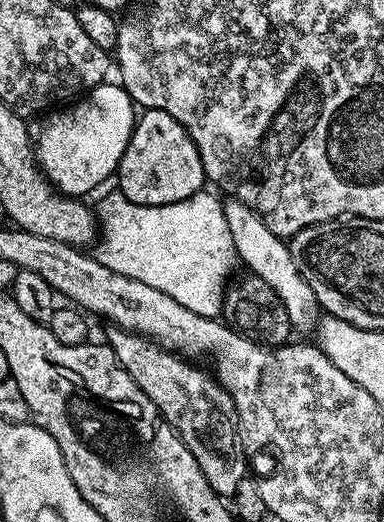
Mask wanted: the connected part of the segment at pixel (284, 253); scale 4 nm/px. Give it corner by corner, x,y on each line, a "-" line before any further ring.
230,199
225,202
225,206
228,231
232,235
232,243
238,252
239,262
243,266
247,265
250,268
247,270
253,276
264,279
264,283
268,283
268,287
272,287
272,291
280,295
284,303
284,311
288,311
290,328
295,334
313,334
320,320
320,306
312,287
308,287
304,275
300,275
296,267
296,259
292,259
290,254
289,244
283,238
276,236
264,223
262,217
244,203

